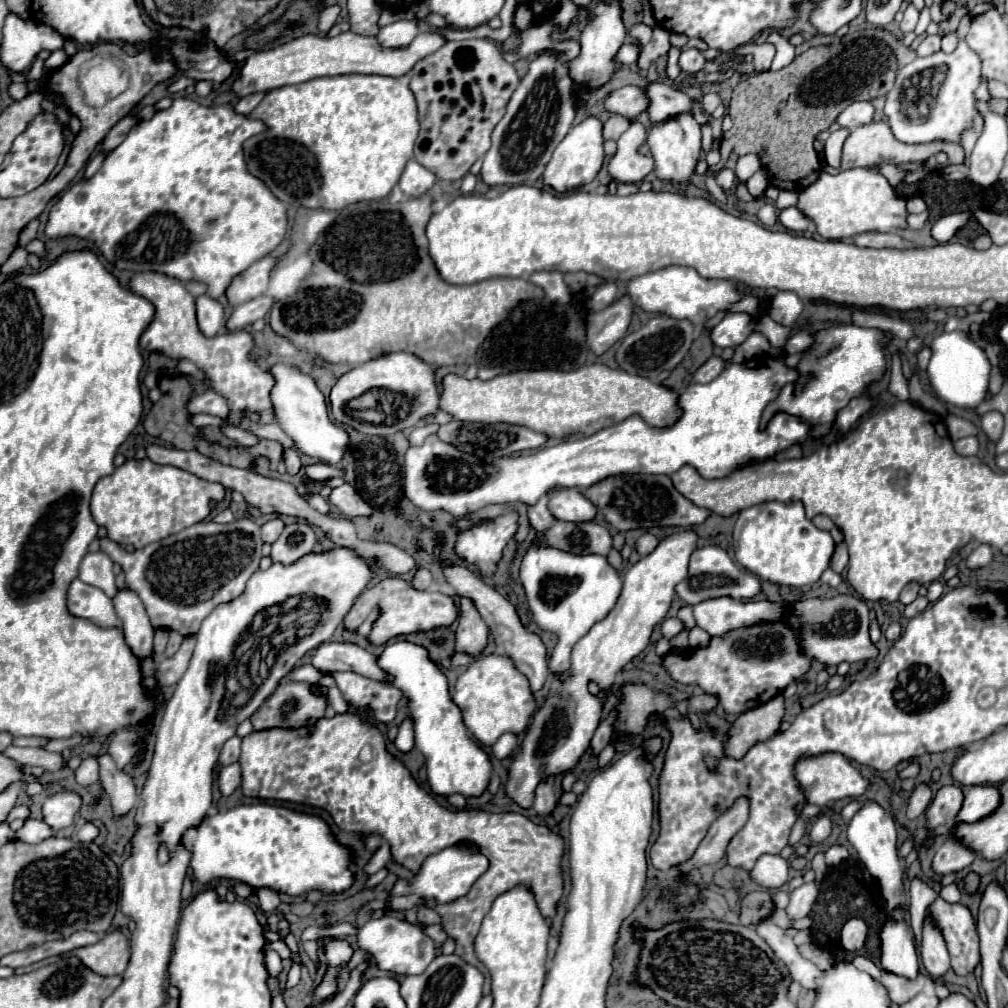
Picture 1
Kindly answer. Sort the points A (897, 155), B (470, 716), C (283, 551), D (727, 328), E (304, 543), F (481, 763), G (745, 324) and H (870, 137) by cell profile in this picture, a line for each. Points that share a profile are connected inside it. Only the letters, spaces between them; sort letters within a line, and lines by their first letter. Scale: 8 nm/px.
A H
B
C E
D G
F

